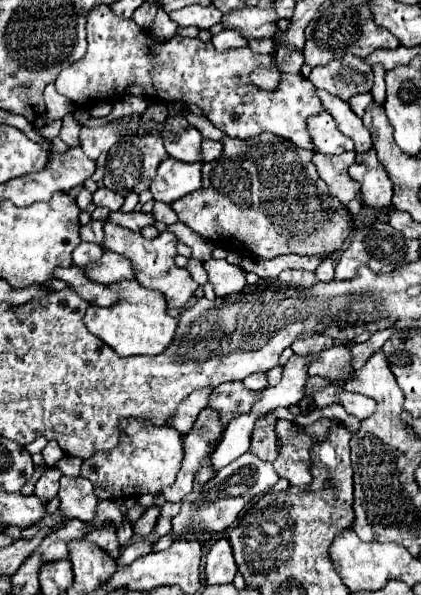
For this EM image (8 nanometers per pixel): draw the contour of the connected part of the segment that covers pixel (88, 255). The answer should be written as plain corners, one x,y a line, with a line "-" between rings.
81,242
75,250
73,250
73,262
77,266
85,266
93,260
99,260
103,254
103,248
99,248
97,244
91,244
91,242

